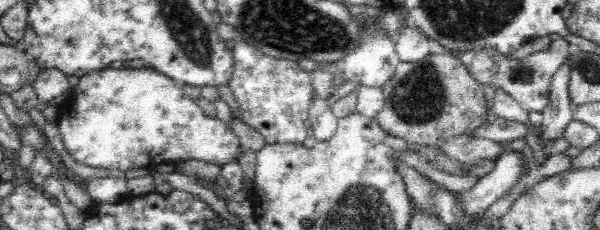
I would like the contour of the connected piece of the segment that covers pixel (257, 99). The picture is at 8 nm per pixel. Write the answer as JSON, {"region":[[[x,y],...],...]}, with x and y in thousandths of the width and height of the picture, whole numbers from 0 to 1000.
{"region":[[[398,165],[387,217],[392,248],[392,313],[380,374],[400,452],[407,535],[432,570],[440,591],[443,626],[505,622],[518,578],[508,548],[508,522],[515,517],[515,465],[525,417],[520,322],[502,300],[497,270],[443,243],[428,204]]]}

